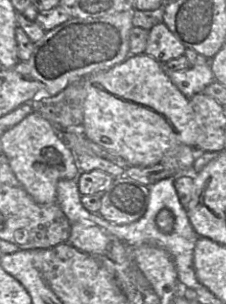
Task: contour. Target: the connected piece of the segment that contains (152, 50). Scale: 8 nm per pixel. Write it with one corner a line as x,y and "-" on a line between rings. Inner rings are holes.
161,22
149,29
144,54
165,63
184,55
185,51
186,47
164,23

